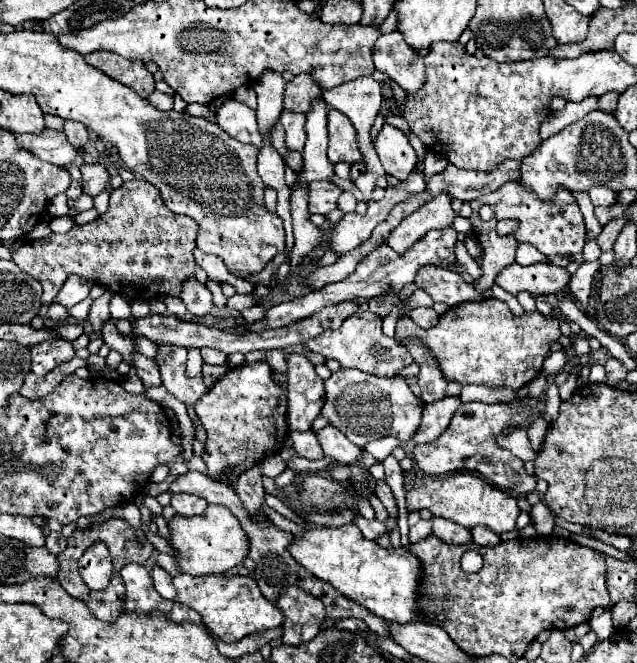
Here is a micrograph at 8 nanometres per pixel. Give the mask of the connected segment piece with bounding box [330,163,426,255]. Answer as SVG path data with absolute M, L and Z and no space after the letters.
M422 163L417 166L406 181L402 181L396 187L388 187L382 201L370 201L364 215L356 212L344 214L344 219L340 219L334 225L334 231L330 235L332 249L336 253L344 255L344 253L356 249L358 245L362 245L372 235L374 227L387 219L390 209L394 205L404 201L408 197L408 193L412 193L412 191L422 193L426 189L426 179L424 179L423 173L424 166Z

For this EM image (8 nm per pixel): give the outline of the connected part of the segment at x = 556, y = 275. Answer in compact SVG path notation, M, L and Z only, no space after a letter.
M536 263L536 265L506 265L498 277L496 285L506 289L508 293L516 295L518 291L528 291L532 295L536 293L558 293L568 285L568 275L562 271L562 267L556 267L552 263Z

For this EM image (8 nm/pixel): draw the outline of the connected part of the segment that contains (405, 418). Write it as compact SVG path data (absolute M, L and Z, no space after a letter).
M338 369L324 381L326 401L322 407L322 417L338 427L354 445L364 447L370 441L382 437L396 437L408 441L418 425L422 415L422 403L414 397L406 385L406 377L376 377L360 369Z

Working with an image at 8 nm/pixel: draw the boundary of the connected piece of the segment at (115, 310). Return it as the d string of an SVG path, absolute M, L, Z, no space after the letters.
M114 295L110 301L110 315L116 319L128 319L130 317L130 305L120 295Z

